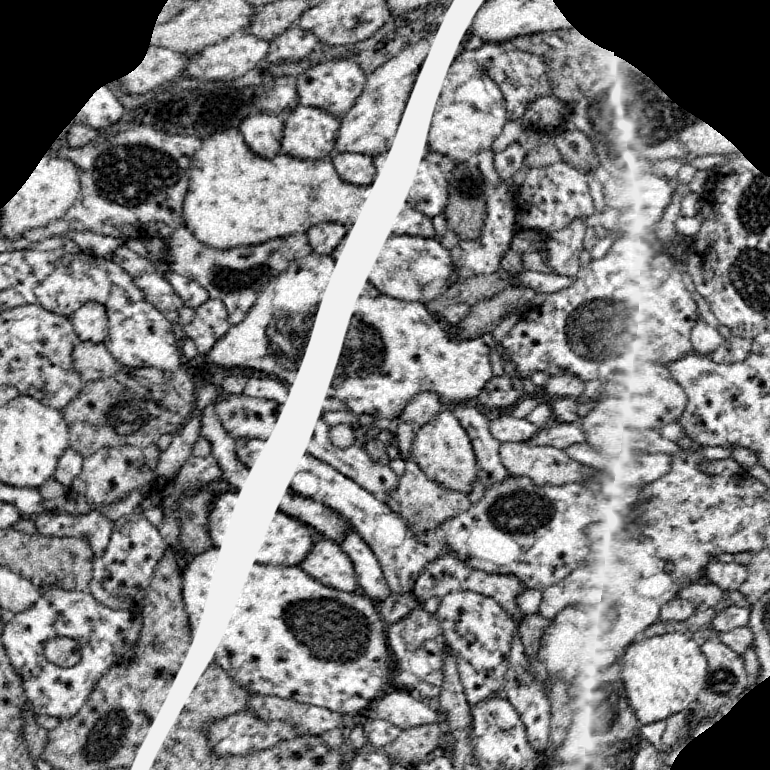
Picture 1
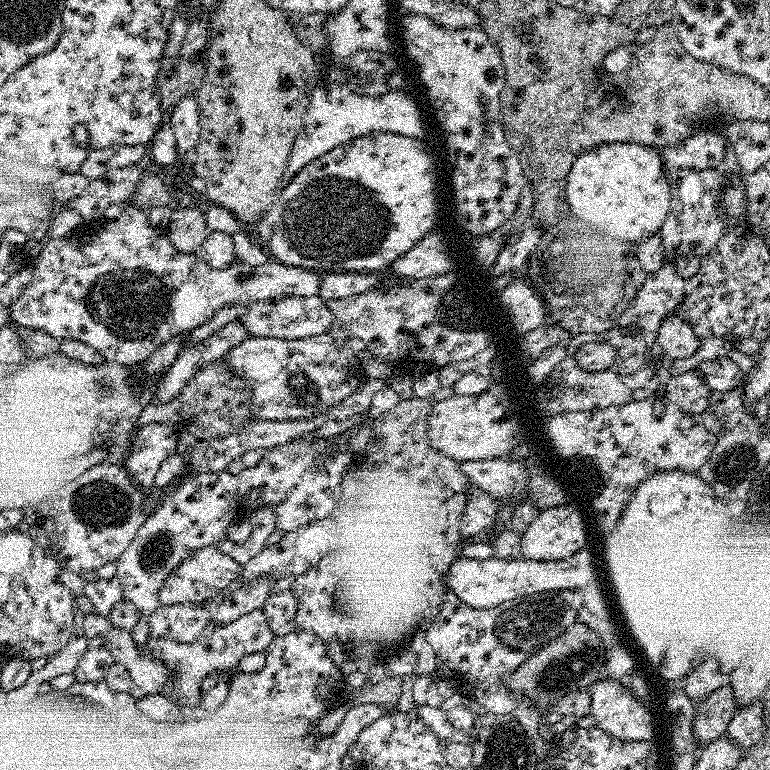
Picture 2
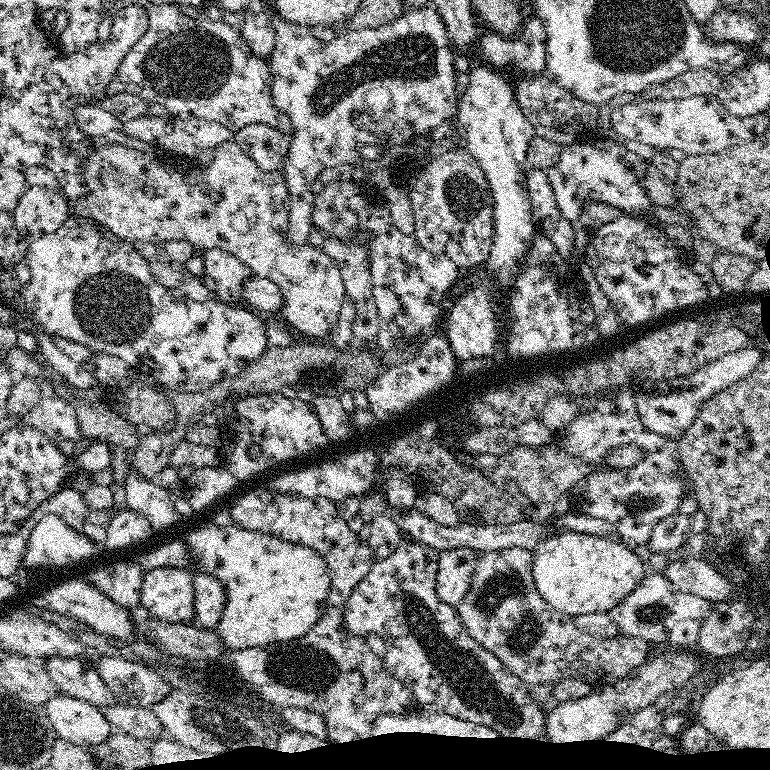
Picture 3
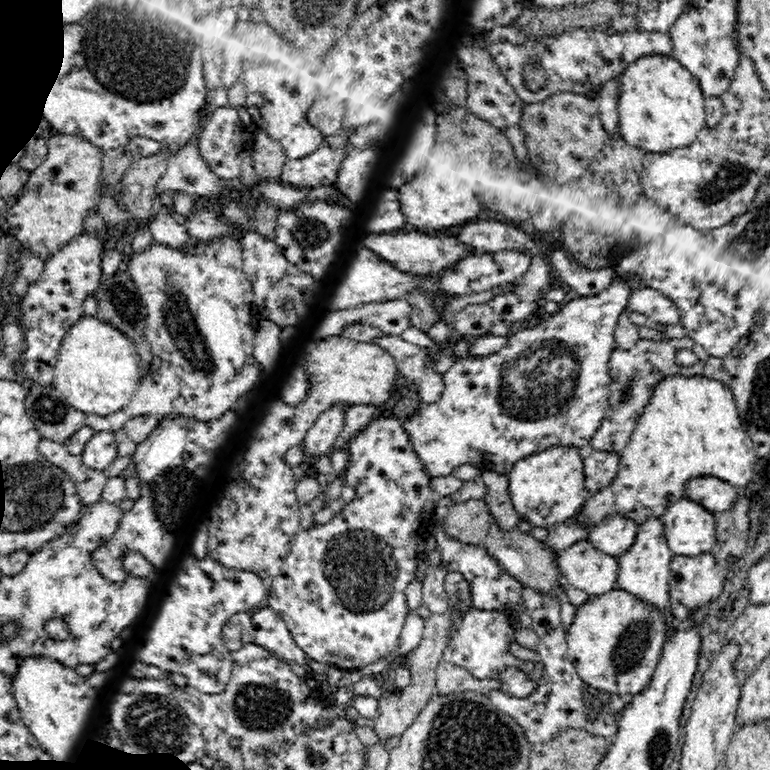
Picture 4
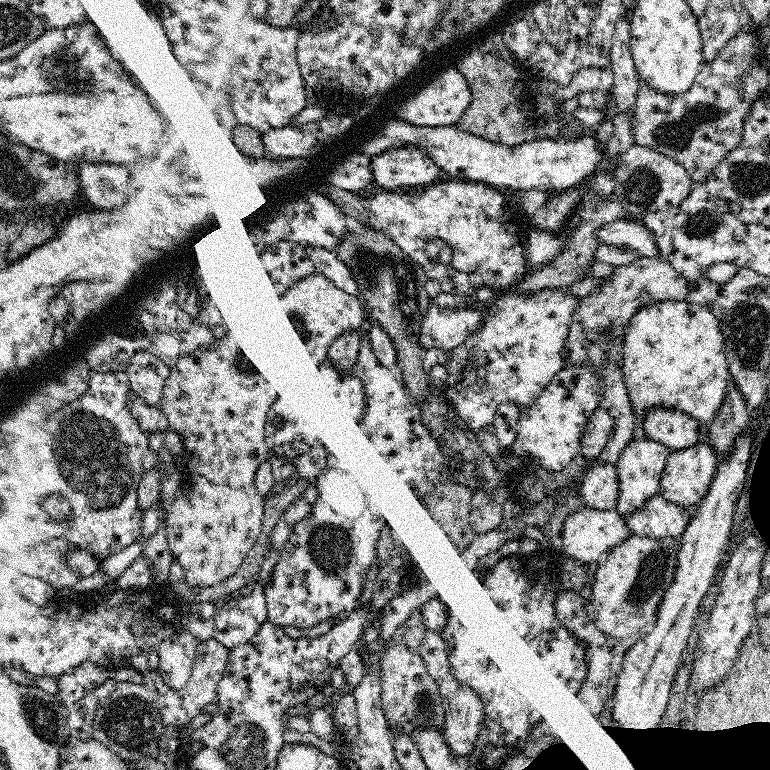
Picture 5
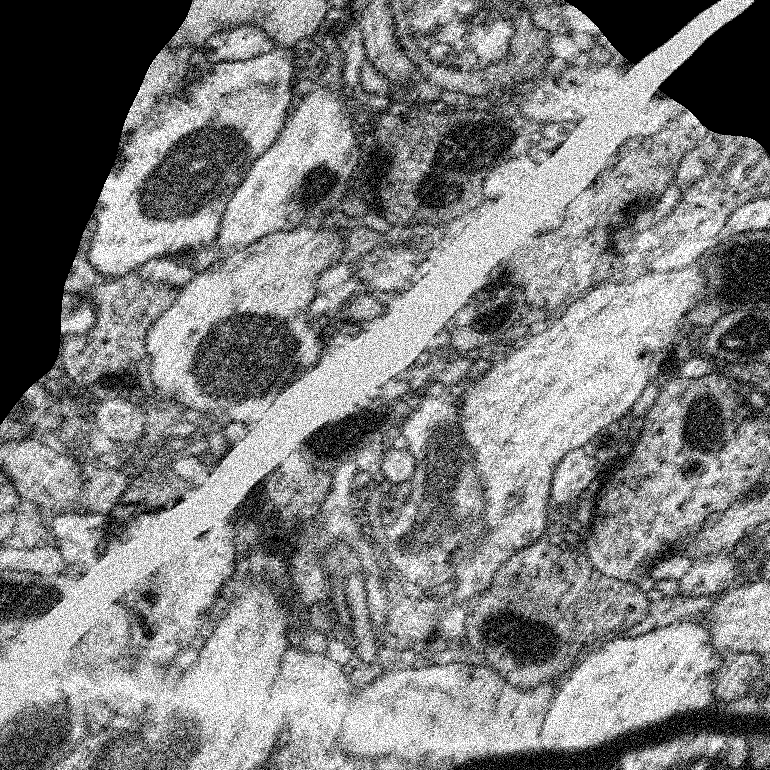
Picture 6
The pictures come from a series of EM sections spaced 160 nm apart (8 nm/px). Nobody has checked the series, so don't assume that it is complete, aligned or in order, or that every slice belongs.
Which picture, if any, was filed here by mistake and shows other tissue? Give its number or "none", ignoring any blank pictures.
6

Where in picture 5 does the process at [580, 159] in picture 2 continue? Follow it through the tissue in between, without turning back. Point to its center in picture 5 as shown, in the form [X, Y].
[666, 42]

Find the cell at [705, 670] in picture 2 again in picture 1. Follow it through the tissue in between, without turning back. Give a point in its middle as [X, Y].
[293, 43]

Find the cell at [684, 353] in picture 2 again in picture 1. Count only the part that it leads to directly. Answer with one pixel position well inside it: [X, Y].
[90, 320]

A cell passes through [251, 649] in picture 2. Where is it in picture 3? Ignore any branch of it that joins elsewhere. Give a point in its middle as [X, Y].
[36, 97]

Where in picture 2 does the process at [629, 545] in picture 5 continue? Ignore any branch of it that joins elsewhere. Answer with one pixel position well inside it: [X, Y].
[619, 715]

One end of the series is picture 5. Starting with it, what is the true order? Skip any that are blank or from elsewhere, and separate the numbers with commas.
5, 3, 4, 1, 2

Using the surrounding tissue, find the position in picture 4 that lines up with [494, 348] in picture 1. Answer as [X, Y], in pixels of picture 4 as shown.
[419, 482]

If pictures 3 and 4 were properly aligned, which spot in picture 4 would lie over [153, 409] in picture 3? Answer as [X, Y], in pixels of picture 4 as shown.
[456, 533]

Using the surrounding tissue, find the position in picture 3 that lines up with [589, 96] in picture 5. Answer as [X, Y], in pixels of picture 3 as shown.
[540, 493]

